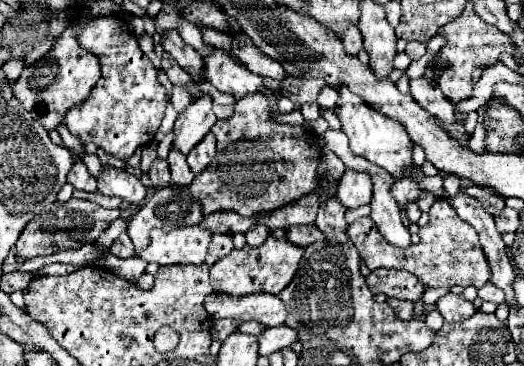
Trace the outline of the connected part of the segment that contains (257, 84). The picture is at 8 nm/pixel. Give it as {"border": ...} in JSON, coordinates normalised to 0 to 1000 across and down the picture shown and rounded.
{"border":[[[410,134],[403,150],[387,156],[387,210],[422,254],[441,254],[448,270],[468,265],[498,243],[498,205],[479,199],[460,183],[433,139]]]}

